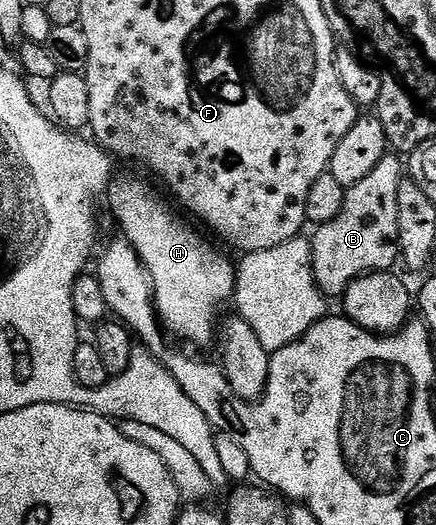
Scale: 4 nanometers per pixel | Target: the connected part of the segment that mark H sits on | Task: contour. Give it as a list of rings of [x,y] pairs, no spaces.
[[[122,177],[111,180],[108,186],[110,209],[114,212],[114,221],[122,225],[121,236],[138,253],[143,268],[154,288],[154,308],[167,334],[179,337],[182,341],[191,341],[194,345],[206,345],[215,340],[223,316],[222,304],[229,302],[234,295],[236,265],[229,261],[218,249],[213,249],[194,229],[189,229],[160,198],[154,194],[153,184],[145,185],[134,177]]]

